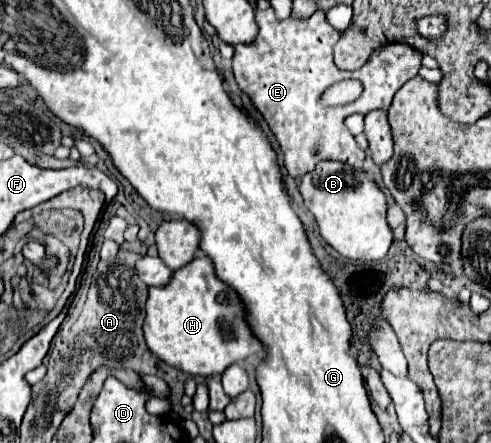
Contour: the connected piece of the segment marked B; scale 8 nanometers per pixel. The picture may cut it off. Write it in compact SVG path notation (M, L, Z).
M334 160L320 162L316 170L302 176L300 194L314 214L320 236L350 260L380 260L392 244L392 230L386 222L386 198L362 170Z

